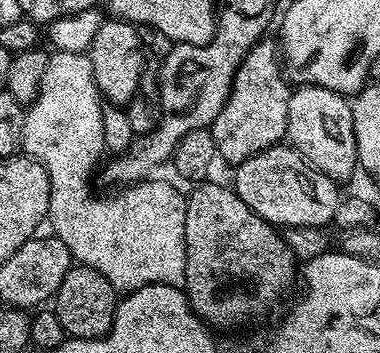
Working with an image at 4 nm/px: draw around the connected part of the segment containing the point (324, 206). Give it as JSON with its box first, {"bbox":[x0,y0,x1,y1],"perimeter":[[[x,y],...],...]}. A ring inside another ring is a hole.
{"bbox":[231,143,343,230],"perimeter":[[[282,143],[272,145],[236,166],[237,173],[231,180],[231,188],[269,225],[282,230],[298,229],[299,227],[315,227],[320,229],[328,226],[336,218],[337,204],[343,200],[337,194],[338,182],[323,175],[315,167],[311,167],[292,145]]]}

